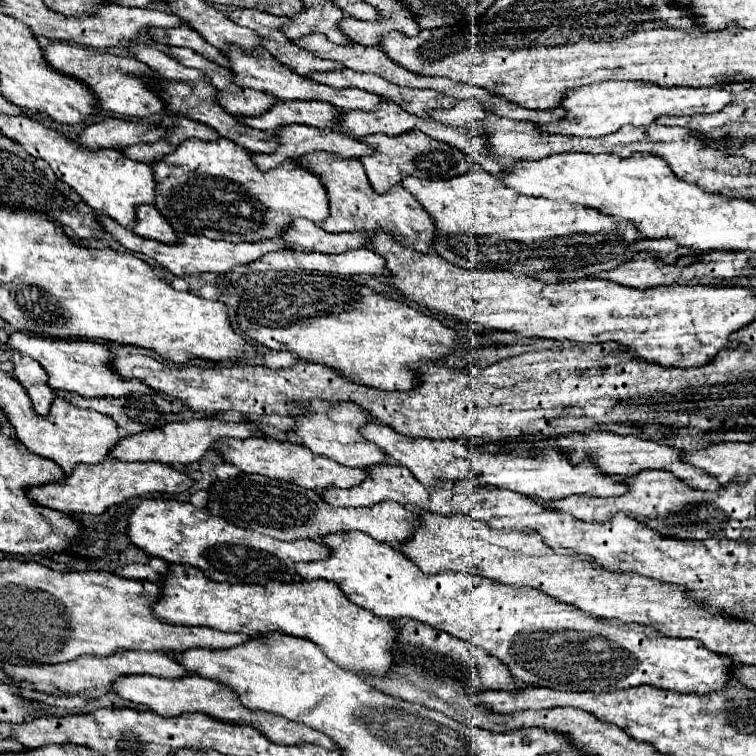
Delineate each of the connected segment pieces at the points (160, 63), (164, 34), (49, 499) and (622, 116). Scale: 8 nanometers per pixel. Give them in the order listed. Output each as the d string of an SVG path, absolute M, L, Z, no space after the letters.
M135 45L131 49L131 53L141 59L143 63L147 63L153 71L157 71L161 77L165 79L173 79L173 81L209 81L207 75L203 75L203 71L197 69L189 69L183 67L179 61L167 57L165 53L157 51L155 47L149 45Z
M177 27L177 29L159 29L159 31L149 31L151 39L163 45L175 45L175 47L189 47L195 53L215 61L221 67L229 67L227 55L223 51L219 51L217 47L213 47L211 43L207 43L195 29L191 27Z
M105 459L97 465L77 465L75 471L65 477L63 483L31 487L29 497L39 505L57 509L63 513L93 513L99 515L105 509L119 505L131 497L157 497L159 495L177 495L185 493L195 485L195 481L183 473L163 463L125 463L119 459Z
M603 81L583 89L569 91L561 103L567 111L559 123L541 125L545 133L563 133L577 137L601 137L619 131L623 125L647 127L661 115L695 115L715 113L733 101L733 91L723 87L659 87L637 81Z

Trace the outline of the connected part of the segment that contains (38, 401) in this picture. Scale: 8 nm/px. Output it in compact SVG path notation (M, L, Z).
M19 357L17 365L15 365L15 379L29 393L29 397L33 401L33 409L39 415L47 415L51 409L51 403L55 399L53 389L47 383L47 379L49 379L47 371L43 371L43 367L35 359Z

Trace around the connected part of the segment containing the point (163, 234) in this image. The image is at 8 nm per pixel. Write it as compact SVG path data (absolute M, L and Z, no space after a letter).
M153 205L139 207L137 219L139 219L139 223L133 229L137 235L143 235L147 239L155 239L161 243L177 243L177 233L173 231L173 227L167 223L167 219Z

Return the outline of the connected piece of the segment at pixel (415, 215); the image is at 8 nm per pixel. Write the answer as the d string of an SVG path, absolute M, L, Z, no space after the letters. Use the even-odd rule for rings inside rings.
M315 151L299 159L301 165L313 169L325 183L329 193L329 217L321 223L321 227L329 233L343 233L343 231L365 231L365 229L383 229L389 233L397 233L403 245L413 247L415 251L429 253L431 243L437 237L433 217L423 209L423 205L401 185L393 187L389 193L379 195L373 191L365 167L359 159L339 159L329 151Z

